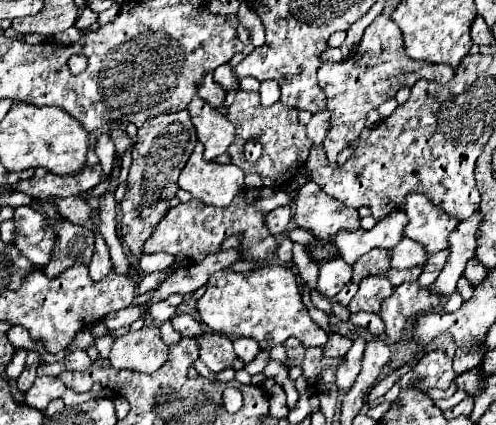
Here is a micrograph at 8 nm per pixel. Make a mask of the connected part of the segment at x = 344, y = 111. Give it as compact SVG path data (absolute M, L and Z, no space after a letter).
M377 16L365 30L357 54L343 60L343 62L325 62L319 68L319 86L327 96L327 110L331 114L331 128L327 138L323 140L323 148L327 154L329 164L335 168L339 166L339 154L353 142L357 142L361 130L365 128L365 116L369 110L379 108L385 100L395 96L401 86L413 86L419 78L435 80L435 82L449 82L455 74L455 68L443 64L427 64L415 62L407 58L403 50L403 36L401 30L391 24L387 16Z

